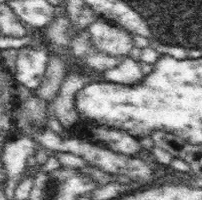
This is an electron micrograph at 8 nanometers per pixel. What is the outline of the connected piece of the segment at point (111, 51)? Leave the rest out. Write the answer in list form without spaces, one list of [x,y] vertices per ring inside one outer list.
[[[98,17],[88,25],[97,50],[116,57],[128,56],[134,47],[133,34],[123,26]]]

